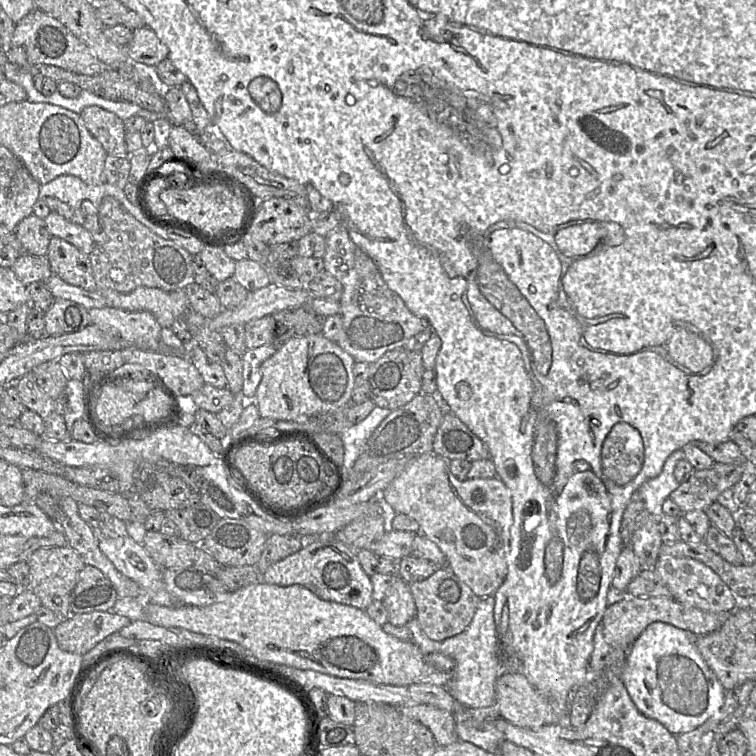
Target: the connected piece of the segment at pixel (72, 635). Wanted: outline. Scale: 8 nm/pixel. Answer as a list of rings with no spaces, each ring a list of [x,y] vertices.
[[[110,611],[71,614],[53,629],[59,648],[84,655],[107,636],[119,632],[132,621]]]

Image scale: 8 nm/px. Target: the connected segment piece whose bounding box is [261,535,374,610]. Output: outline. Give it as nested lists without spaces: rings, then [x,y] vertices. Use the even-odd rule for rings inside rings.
[[[334,536],[305,538],[304,546],[274,563],[261,574],[265,583],[278,586],[301,585],[319,598],[365,610],[374,600],[370,577],[357,557],[357,550],[337,541]]]

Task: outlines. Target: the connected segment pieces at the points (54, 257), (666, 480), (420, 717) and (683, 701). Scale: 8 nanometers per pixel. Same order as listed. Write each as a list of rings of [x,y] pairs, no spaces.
[[[51,237],[45,257],[51,273],[64,282],[87,291],[97,290],[89,255],[71,243],[59,237]]]
[[[682,449],[674,451],[665,461],[662,471],[656,477],[644,482],[638,489],[647,510],[656,517],[663,514],[662,505],[680,483],[674,476],[676,463],[684,458]]]
[[[425,704],[396,707],[407,717],[426,726],[433,734],[437,748],[459,740],[453,713]]]
[[[653,622],[643,630],[631,646],[621,675],[638,710],[646,717],[661,723],[675,736],[696,729],[717,713],[724,704],[727,693],[698,650],[697,638],[696,634],[671,624]]]

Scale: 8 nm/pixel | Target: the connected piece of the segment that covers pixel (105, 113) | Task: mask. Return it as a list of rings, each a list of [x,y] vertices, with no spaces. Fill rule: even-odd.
[[[88,106],[79,114],[108,154],[127,154],[125,124],[115,113],[100,106]]]

